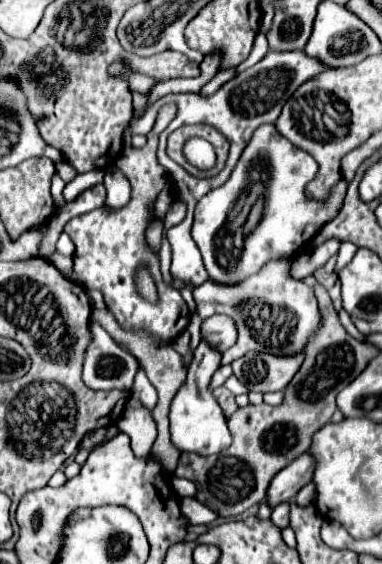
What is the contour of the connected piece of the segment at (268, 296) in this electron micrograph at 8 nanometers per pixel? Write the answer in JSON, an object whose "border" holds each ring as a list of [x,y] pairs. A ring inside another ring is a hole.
{"border":[[[268,262],[258,274],[254,274],[254,278],[246,278],[246,282],[238,286],[218,286],[206,280],[202,286],[192,290],[200,318],[208,318],[212,314],[230,314],[234,320],[238,320],[238,342],[222,354],[222,364],[230,364],[250,350],[268,352],[272,356],[296,356],[318,332],[322,326],[322,314],[318,310],[314,292],[300,280],[290,278],[288,268],[290,262]],[[254,306],[268,306],[268,312],[260,316],[256,310],[256,316],[250,324],[248,320]]]}

